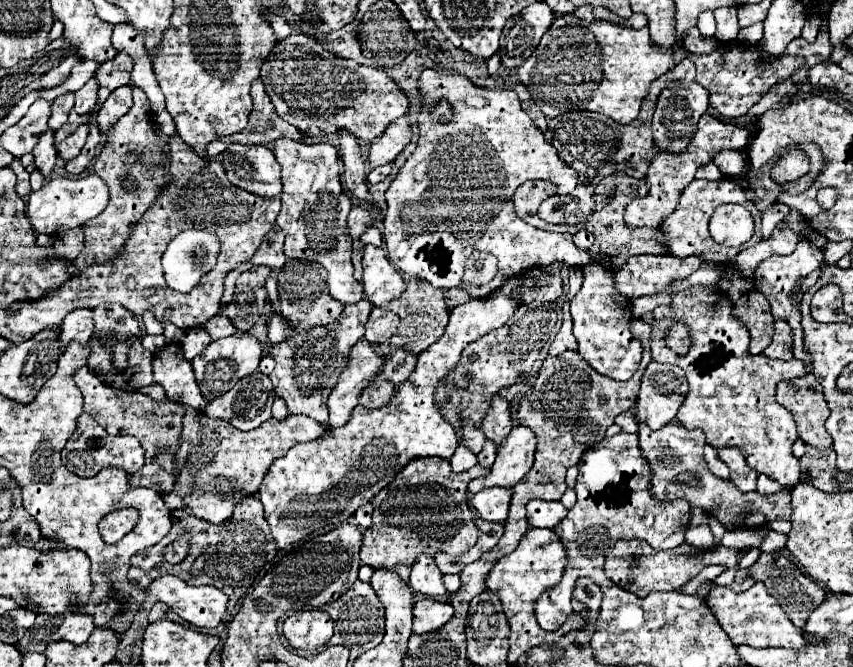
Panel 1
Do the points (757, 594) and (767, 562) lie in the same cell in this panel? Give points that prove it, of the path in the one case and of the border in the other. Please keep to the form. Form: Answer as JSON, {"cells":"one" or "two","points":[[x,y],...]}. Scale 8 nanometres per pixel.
{"cells":"two","points":[[731,587],[735,592],[744,592],[757,582],[765,583],[769,594],[776,598],[784,613],[800,629]]}

